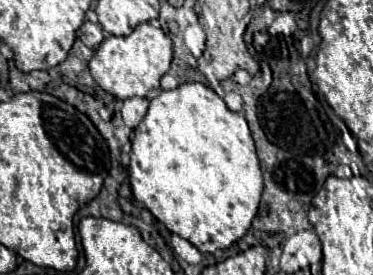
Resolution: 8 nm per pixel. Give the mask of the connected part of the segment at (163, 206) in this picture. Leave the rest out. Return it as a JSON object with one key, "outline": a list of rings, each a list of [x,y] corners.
{"outline":[[[184,83],[174,91],[160,91],[160,95],[150,101],[144,121],[134,129],[130,157],[134,199],[146,205],[168,231],[184,237],[198,251],[216,253],[218,249],[228,249],[250,229],[264,189],[256,147],[246,117],[230,111],[222,97],[210,87],[202,83]]]}

